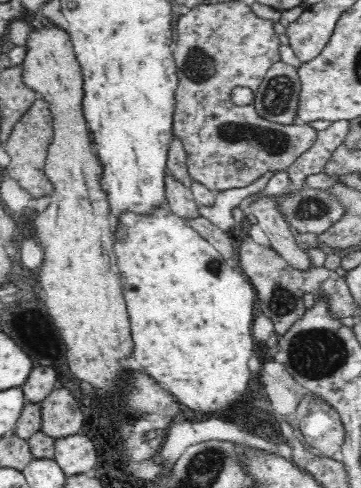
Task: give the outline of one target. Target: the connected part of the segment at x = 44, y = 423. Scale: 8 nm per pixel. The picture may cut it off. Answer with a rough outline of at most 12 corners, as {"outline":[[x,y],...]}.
{"outline":[[55,387],[40,403],[41,431],[59,440],[79,434],[83,413]]}

